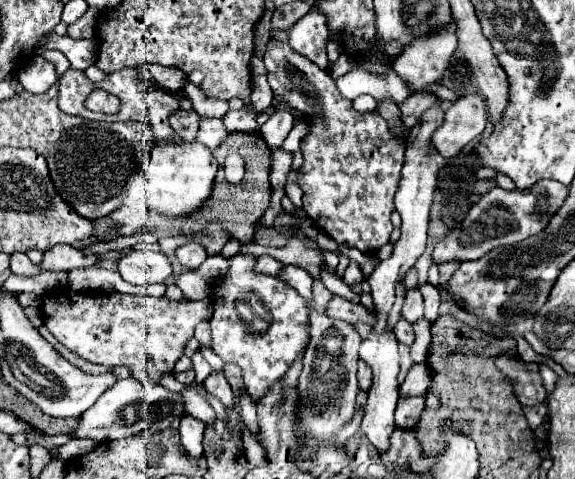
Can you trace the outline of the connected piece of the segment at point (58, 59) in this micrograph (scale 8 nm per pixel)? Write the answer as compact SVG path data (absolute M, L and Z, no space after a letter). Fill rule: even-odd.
M48 50L44 53L44 58L55 65L58 79L60 79L64 71L70 67L70 61L66 59L66 55L64 55L62 51Z

